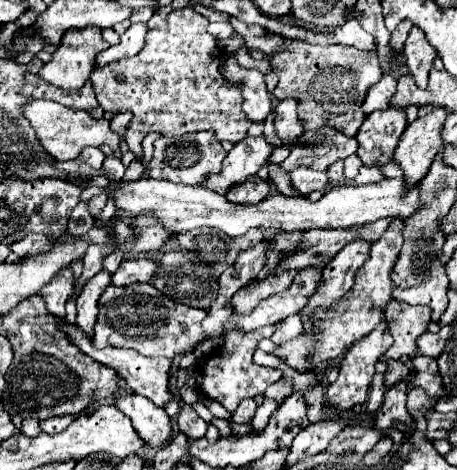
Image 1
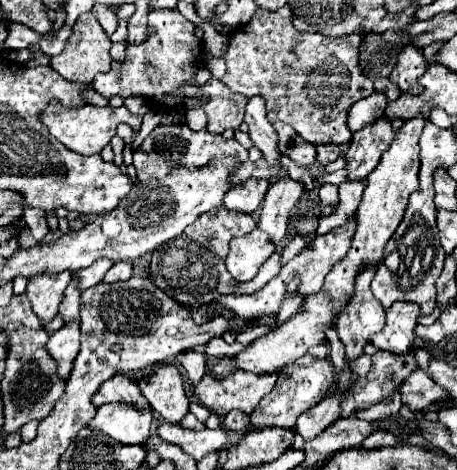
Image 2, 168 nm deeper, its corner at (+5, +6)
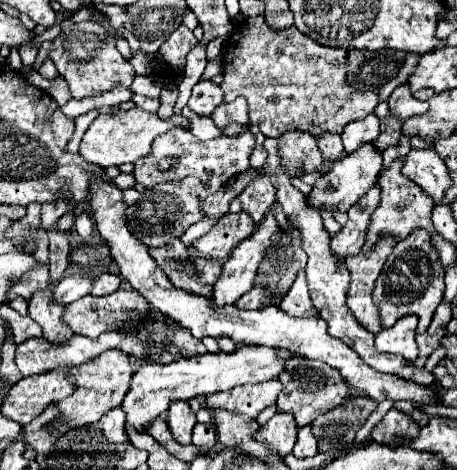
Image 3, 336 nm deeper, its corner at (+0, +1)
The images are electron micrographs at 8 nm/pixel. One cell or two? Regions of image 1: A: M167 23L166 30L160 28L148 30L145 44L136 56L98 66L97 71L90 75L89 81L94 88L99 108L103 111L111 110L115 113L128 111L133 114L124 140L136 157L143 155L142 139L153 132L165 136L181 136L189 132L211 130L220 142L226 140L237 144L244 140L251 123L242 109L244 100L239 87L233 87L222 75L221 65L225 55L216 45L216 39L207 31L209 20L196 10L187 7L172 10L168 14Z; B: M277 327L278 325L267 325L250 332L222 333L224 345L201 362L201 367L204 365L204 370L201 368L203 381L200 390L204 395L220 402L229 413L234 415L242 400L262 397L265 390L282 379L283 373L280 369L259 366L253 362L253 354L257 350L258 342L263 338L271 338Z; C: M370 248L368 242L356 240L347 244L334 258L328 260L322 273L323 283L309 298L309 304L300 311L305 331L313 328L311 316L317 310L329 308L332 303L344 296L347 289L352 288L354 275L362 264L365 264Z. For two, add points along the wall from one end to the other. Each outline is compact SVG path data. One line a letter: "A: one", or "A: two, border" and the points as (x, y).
A: one
B: one
C: one

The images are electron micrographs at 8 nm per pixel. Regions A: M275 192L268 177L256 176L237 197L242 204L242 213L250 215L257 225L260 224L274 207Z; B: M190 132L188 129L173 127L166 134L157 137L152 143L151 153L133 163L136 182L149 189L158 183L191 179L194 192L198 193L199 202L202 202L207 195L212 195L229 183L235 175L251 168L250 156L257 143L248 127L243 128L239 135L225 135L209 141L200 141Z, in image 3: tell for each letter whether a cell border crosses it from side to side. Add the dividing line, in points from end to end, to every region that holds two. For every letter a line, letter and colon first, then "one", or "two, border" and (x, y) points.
A: one
B: one

